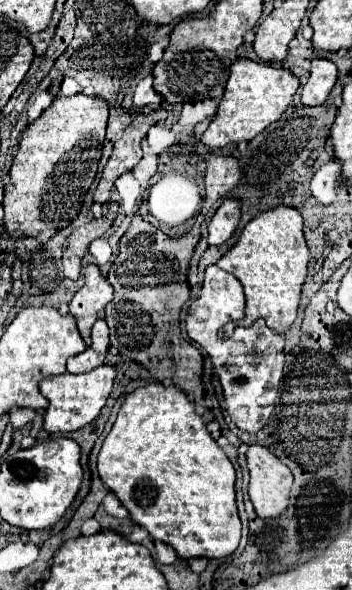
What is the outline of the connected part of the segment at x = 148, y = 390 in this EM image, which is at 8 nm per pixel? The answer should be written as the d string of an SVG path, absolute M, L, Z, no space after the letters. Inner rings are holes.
M149 383L125 397L117 421L99 451L97 469L105 487L119 497L131 519L147 529L155 541L171 545L181 559L223 559L239 547L241 519L235 505L235 469L207 431L195 405L175 385Z

